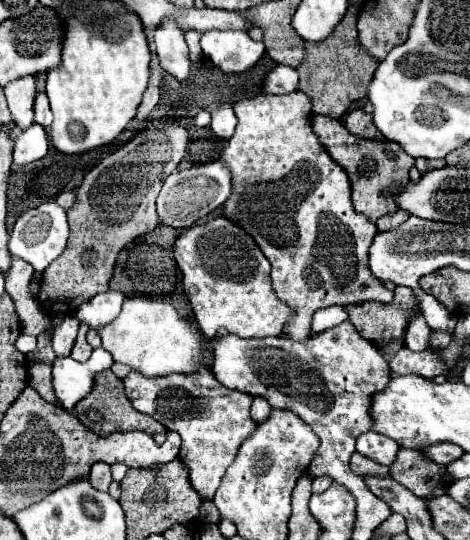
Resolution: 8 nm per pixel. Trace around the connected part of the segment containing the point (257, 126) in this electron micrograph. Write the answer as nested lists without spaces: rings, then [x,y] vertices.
[[[301,90],[285,96],[255,96],[235,104],[239,120],[233,138],[223,150],[223,160],[233,172],[233,192],[223,206],[223,216],[237,222],[251,234],[265,258],[271,262],[273,290],[281,302],[291,306],[293,316],[283,326],[283,336],[291,340],[307,340],[311,336],[311,314],[319,308],[333,304],[361,304],[367,300],[391,302],[393,292],[381,280],[371,276],[367,268],[367,252],[377,234],[375,224],[353,210],[351,184],[345,170],[323,150],[317,134],[313,132],[311,98]]]

